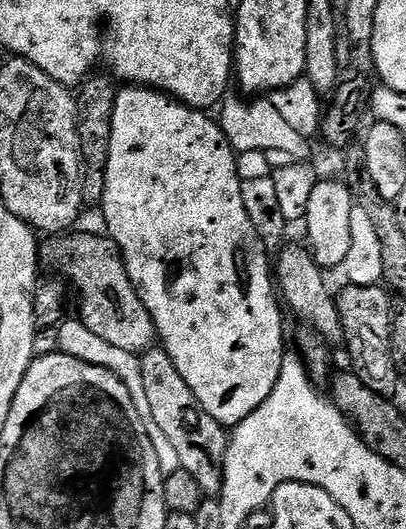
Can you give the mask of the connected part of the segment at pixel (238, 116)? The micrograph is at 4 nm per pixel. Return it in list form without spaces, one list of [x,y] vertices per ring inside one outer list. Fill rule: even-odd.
[[[232,97],[223,99],[218,121],[233,150],[239,153],[265,151],[272,170],[288,167],[292,163],[307,163],[312,158],[313,143],[301,133],[294,132],[267,97],[253,97],[253,102],[243,102],[240,98]]]

